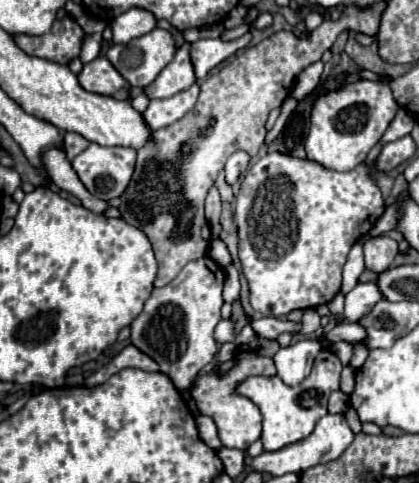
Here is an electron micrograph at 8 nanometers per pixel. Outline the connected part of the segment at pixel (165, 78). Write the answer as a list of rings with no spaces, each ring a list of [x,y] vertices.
[[[184,42],[176,54],[174,60],[160,72],[160,76],[146,88],[146,94],[150,98],[170,98],[188,86],[196,82],[194,66],[190,60],[190,42]]]

